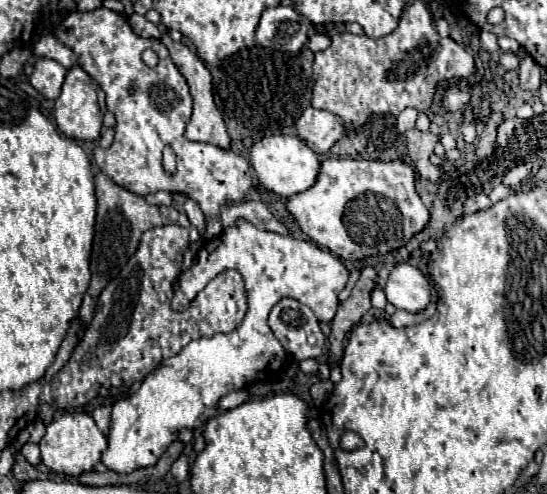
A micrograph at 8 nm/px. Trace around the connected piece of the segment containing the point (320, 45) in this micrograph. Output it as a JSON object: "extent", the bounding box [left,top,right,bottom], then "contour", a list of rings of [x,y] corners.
{"extent":[309,33,331,52],"contour":[[[315,33],[309,37],[311,41],[310,49],[313,52],[323,51],[331,44],[331,39],[323,33]]]}

